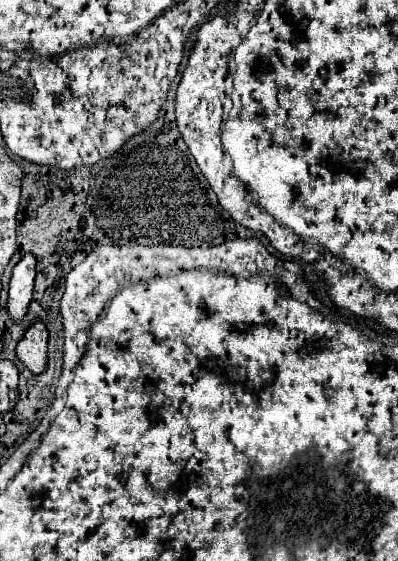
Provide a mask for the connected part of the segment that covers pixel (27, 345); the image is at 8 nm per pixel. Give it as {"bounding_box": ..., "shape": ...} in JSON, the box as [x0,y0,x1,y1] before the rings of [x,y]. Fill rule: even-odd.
{"bounding_box":[16,319,48,373],"shape":[[[36,319],[36,323],[32,323],[24,337],[16,343],[16,357],[18,361],[22,361],[32,373],[42,373],[46,367],[46,349],[48,343],[48,329],[42,321]]]}

